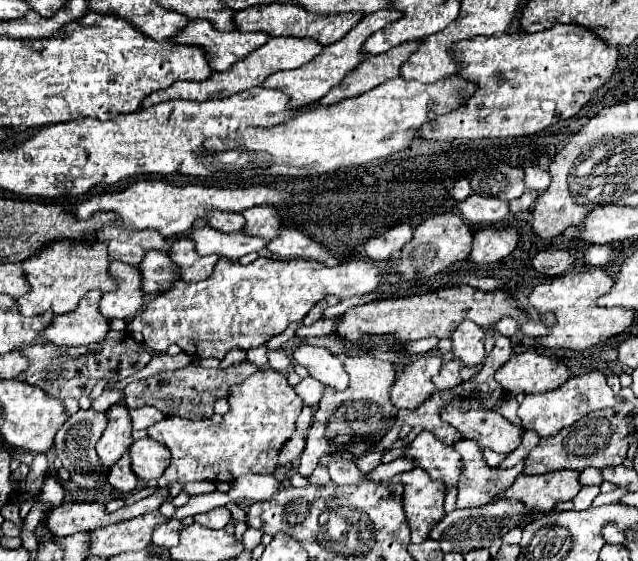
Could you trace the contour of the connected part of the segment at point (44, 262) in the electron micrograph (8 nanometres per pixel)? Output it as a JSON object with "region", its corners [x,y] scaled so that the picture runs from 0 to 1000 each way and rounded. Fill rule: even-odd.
{"region":[[[85,431],[72,439],[66,453],[34,467],[34,474],[44,485],[44,503],[50,513],[38,531],[28,531],[28,549],[31,556],[38,556],[38,563],[56,563],[72,553],[82,553],[85,560],[107,560],[119,553],[122,538],[138,517],[144,513],[157,513],[160,520],[182,517],[182,503],[169,488],[172,478],[169,446],[166,435],[160,431],[150,431],[144,439],[119,431]]]}

